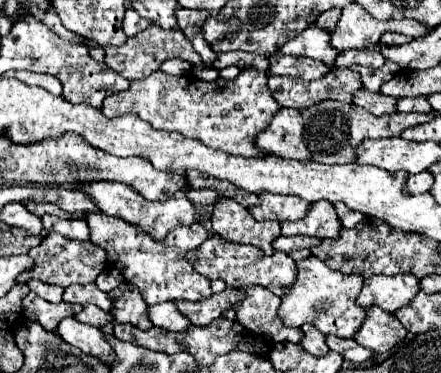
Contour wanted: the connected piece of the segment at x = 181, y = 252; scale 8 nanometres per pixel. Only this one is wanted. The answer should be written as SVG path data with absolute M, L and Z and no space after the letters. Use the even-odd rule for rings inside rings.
M103 213L87 215L87 225L91 229L91 243L107 251L107 263L119 269L125 281L133 283L141 291L147 305L181 299L203 301L213 295L211 281L199 275L185 259L185 251L191 247L189 243L203 243L209 237L205 227L177 227L177 231L169 233L169 239L165 239L165 243L157 243L155 239L137 231L123 219L109 217Z

